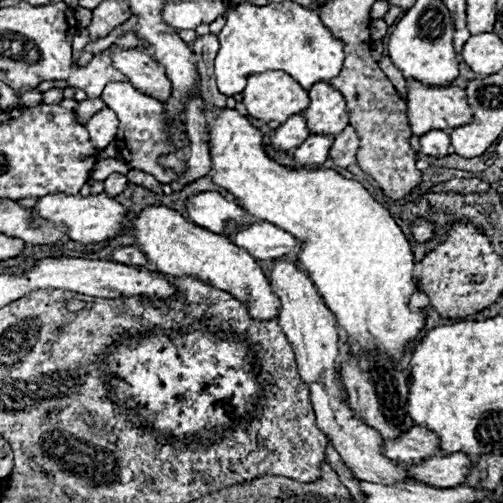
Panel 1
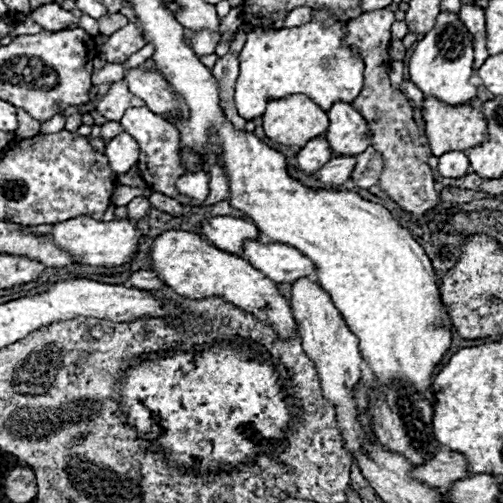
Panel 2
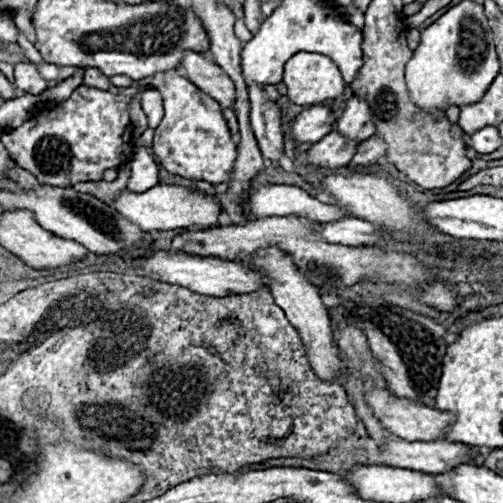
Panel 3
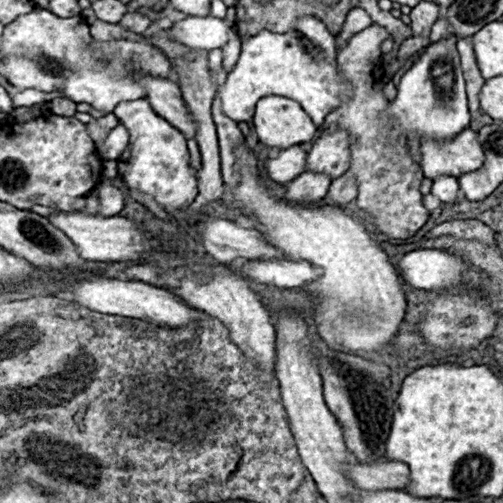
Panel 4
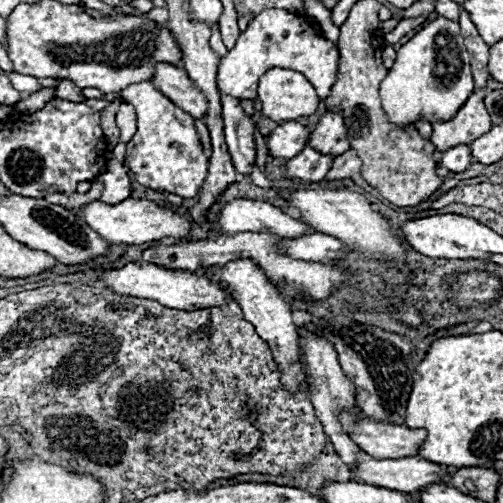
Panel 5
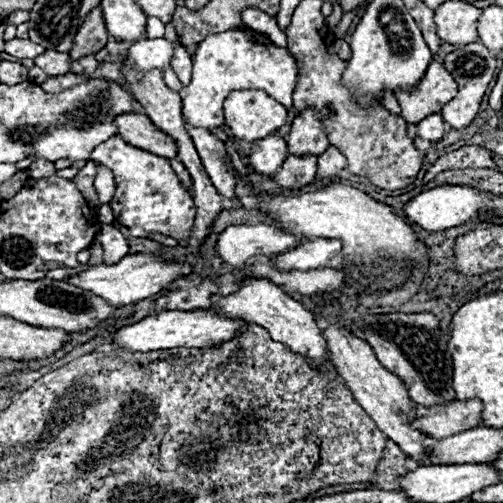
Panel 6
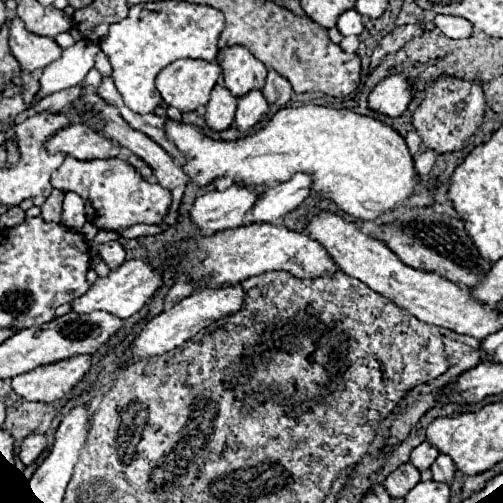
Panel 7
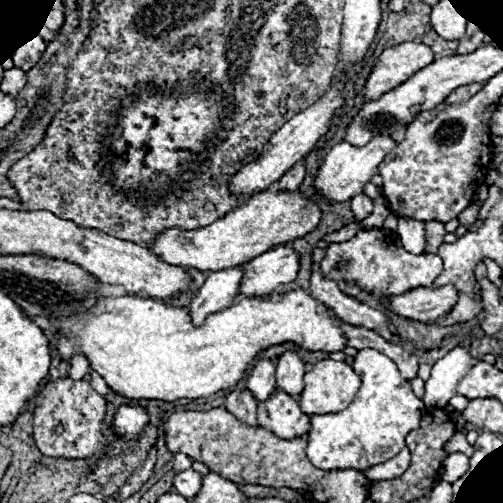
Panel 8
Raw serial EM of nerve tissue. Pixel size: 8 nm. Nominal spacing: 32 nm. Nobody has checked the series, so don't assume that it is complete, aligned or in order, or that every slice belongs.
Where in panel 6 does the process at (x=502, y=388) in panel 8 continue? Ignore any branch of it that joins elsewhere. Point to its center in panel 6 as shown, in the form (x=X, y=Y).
(x=125, y=19)

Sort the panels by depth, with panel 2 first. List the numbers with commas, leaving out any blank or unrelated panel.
2, 1, 8, 7, 4, 6, 5, 3

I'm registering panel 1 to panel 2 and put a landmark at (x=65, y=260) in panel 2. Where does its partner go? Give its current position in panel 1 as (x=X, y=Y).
(x=44, y=234)

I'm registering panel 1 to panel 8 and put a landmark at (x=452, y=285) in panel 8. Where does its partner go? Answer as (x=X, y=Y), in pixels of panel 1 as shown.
(x=116, y=65)

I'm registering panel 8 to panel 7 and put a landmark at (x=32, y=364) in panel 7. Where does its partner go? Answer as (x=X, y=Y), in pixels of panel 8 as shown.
(x=415, y=78)

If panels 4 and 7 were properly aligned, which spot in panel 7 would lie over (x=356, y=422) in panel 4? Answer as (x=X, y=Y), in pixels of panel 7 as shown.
(x=442, y=258)

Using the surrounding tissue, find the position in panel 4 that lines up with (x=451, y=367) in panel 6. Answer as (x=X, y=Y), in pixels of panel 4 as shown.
(x=389, y=424)

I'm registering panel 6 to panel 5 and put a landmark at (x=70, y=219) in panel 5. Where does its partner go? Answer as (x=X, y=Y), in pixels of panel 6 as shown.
(x=77, y=291)

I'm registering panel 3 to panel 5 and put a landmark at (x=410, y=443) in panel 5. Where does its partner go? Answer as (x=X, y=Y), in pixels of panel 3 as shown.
(x=442, y=425)

